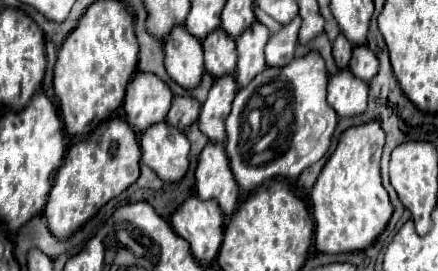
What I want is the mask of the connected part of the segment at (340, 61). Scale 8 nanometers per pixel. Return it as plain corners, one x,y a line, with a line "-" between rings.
342,33
332,43
332,55
334,55
336,65
340,69
346,69
348,67
348,61
350,61
350,55
352,55
352,43

